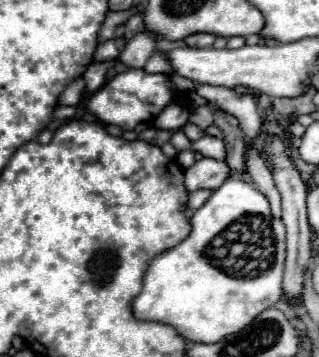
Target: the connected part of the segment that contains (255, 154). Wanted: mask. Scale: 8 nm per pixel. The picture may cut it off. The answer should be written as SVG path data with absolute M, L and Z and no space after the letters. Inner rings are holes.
M252 145L246 147L246 167L252 175L252 183L268 197L270 205L272 205L272 213L274 217L280 217L280 193L278 189L274 187L274 181L272 181L272 175L266 167L266 163L262 161L260 157L260 151L256 151Z

